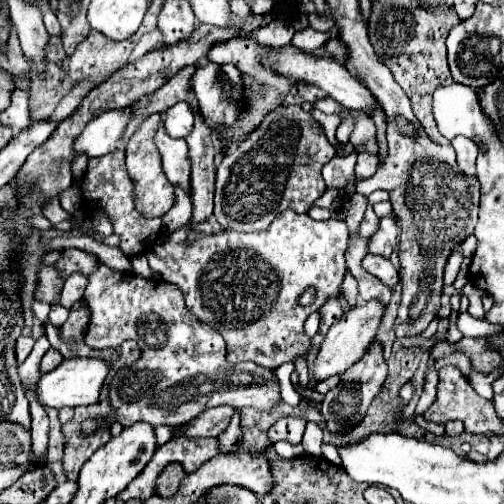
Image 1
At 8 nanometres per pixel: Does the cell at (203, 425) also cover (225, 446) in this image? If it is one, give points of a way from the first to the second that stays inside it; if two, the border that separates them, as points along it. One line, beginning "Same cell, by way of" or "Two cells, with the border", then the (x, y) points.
Two cells, with the border (218, 437), (231, 424), (232, 418), (238, 413)

